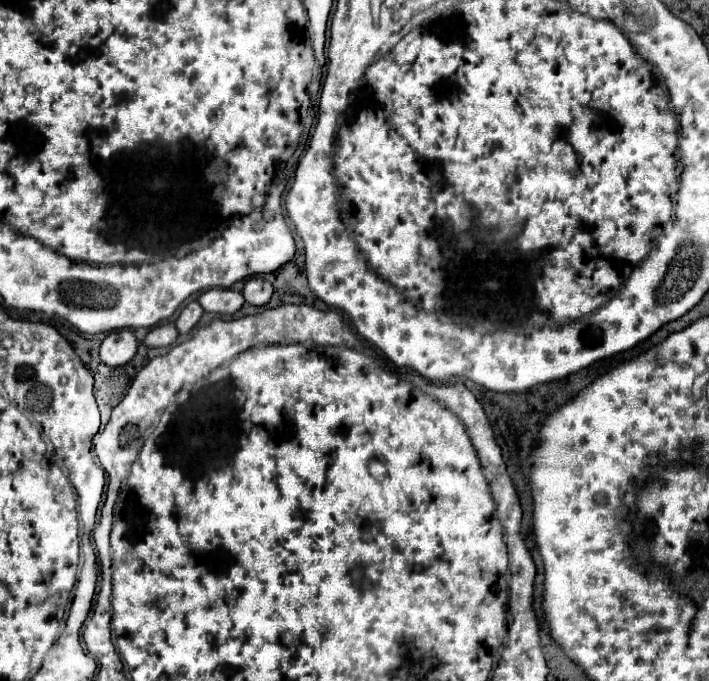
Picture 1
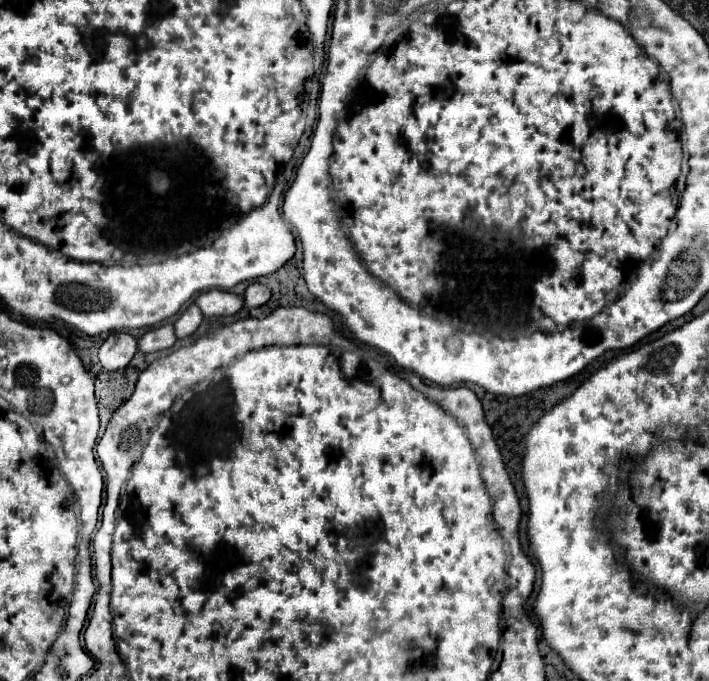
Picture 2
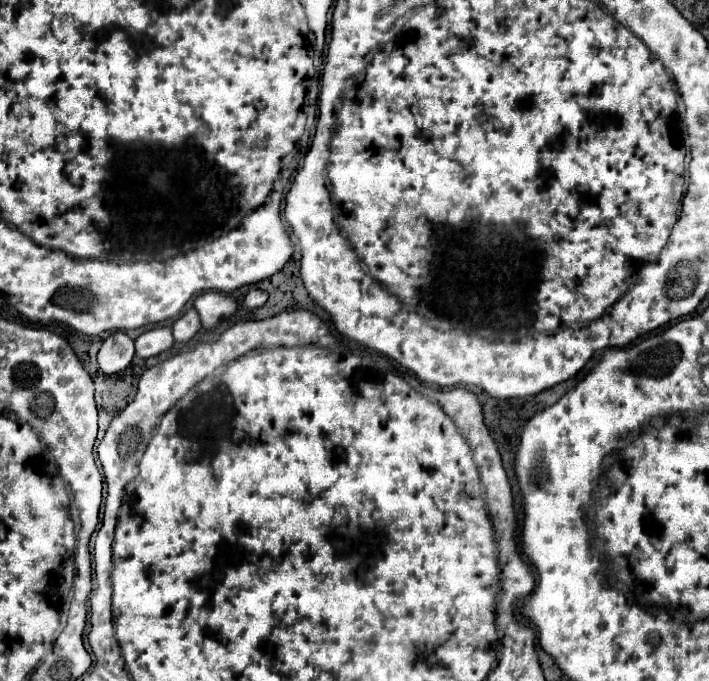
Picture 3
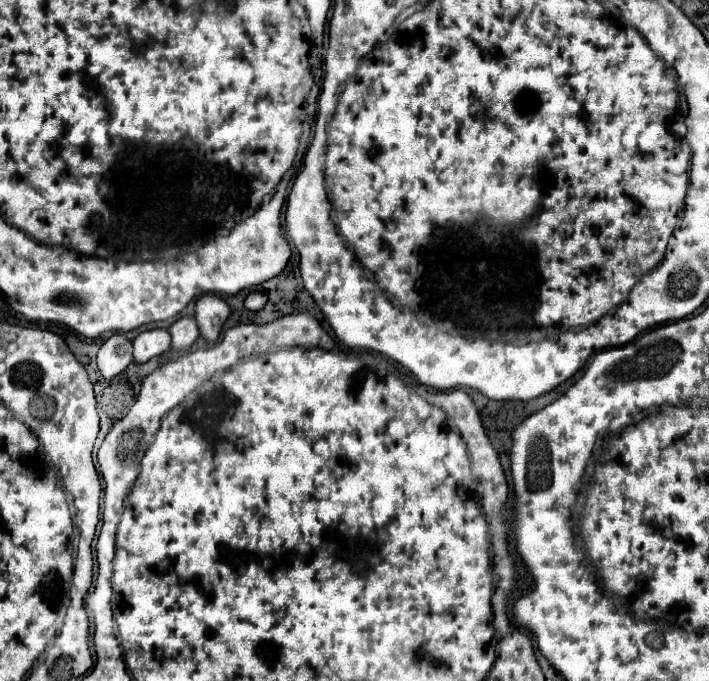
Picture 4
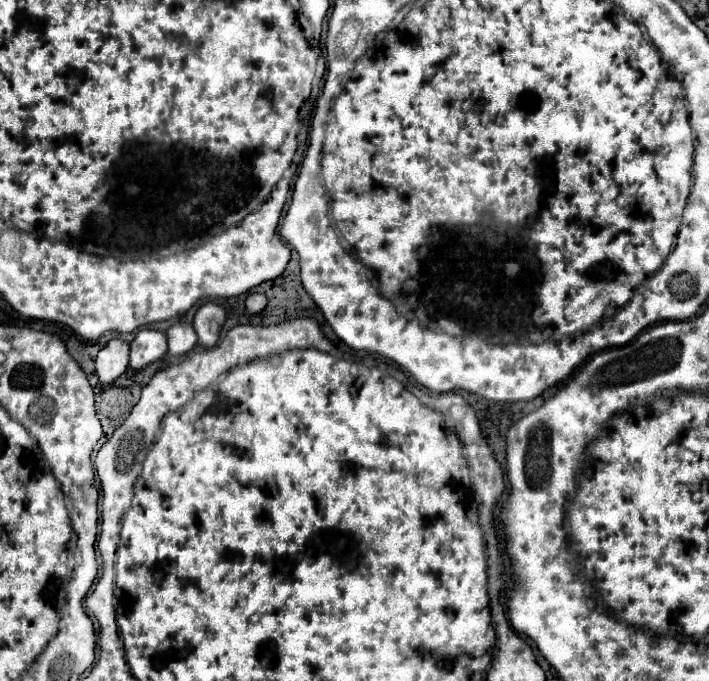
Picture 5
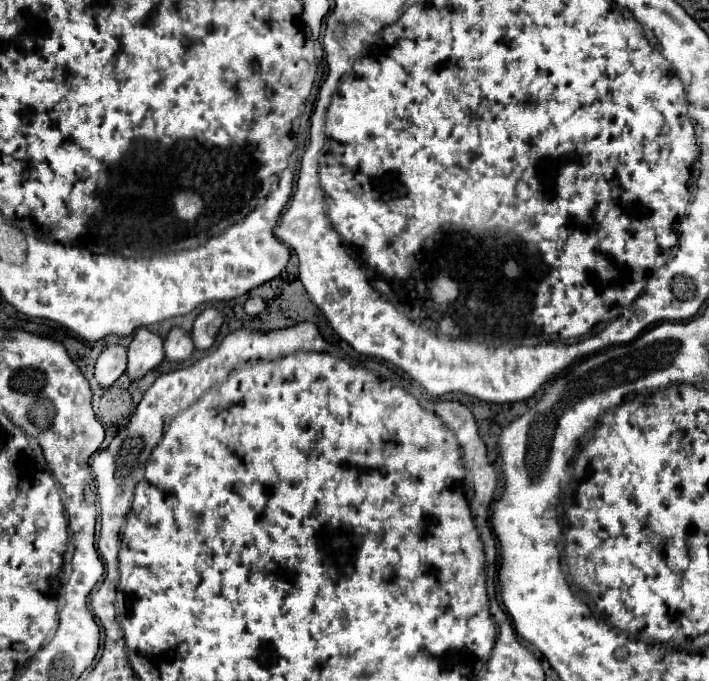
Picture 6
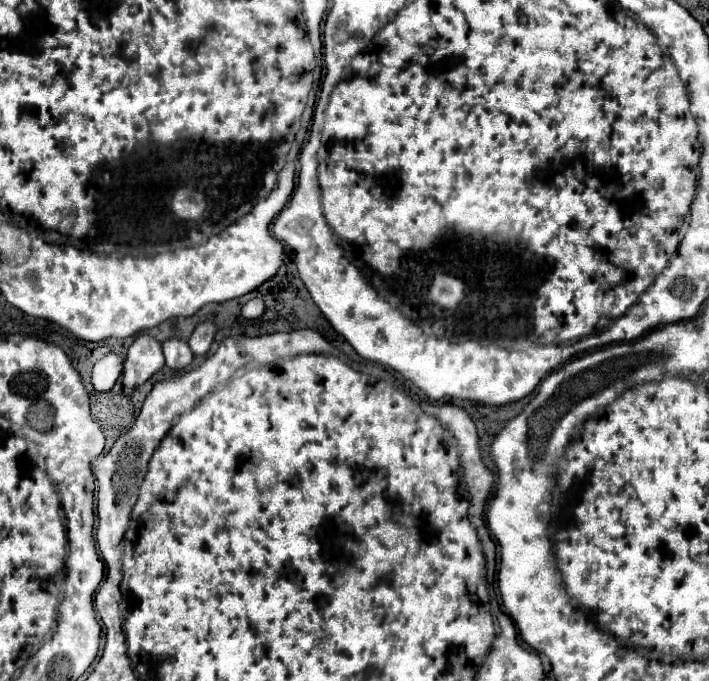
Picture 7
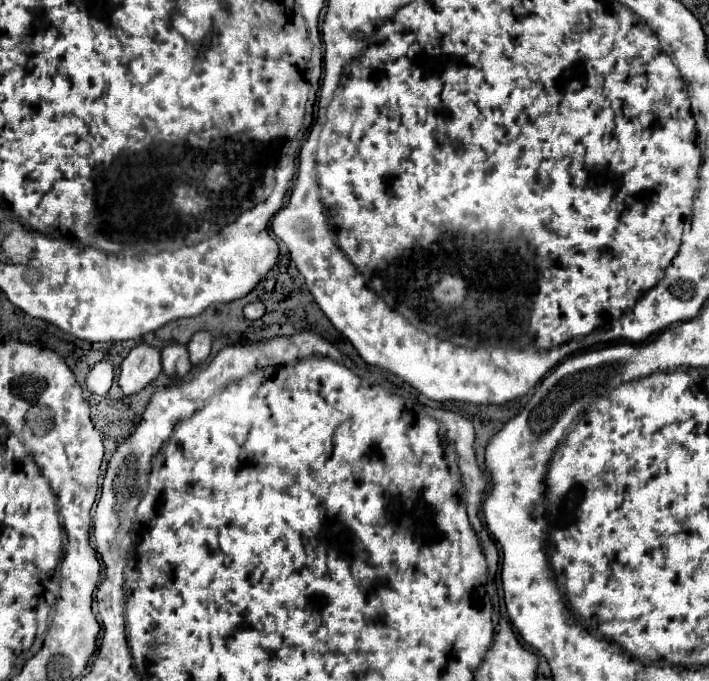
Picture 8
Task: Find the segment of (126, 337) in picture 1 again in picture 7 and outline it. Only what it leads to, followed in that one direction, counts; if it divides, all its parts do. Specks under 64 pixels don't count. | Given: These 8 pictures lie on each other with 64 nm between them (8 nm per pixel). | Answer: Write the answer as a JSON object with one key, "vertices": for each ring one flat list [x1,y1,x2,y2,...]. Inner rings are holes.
{"vertices":[[110,352,102,360,98,360,92,368,92,380,90,380,94,390,98,390,98,392,112,390,114,382,118,380,118,376,122,372,122,362,124,360,114,352]]}

